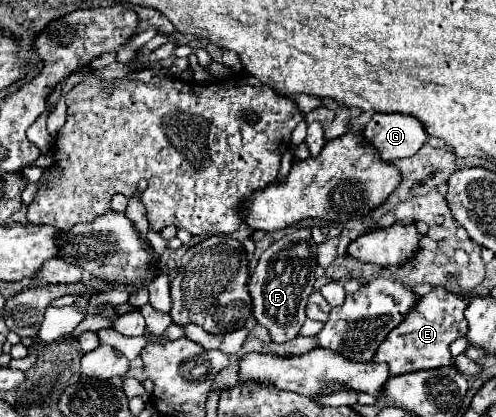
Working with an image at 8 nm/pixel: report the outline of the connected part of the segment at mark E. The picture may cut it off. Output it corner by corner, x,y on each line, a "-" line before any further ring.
432,287
430,293
420,295
418,303
404,315
402,323
388,333
388,339
378,347
374,361
388,363
390,375
402,375
420,369
438,369
450,365
450,343
468,333
464,317
466,301
446,291
444,287

